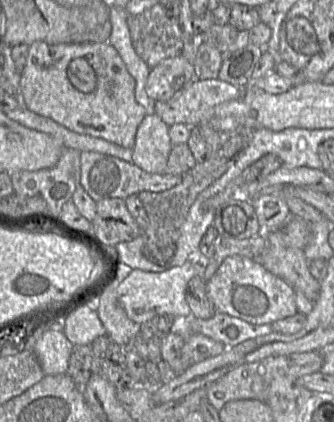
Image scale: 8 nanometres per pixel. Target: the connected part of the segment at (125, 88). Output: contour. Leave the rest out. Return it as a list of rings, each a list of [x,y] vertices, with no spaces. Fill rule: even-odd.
[[[35,41],[29,45],[21,73],[19,100],[30,111],[50,118],[67,129],[133,149],[137,129],[147,115],[135,98],[136,82],[117,50],[109,43],[60,43]]]

